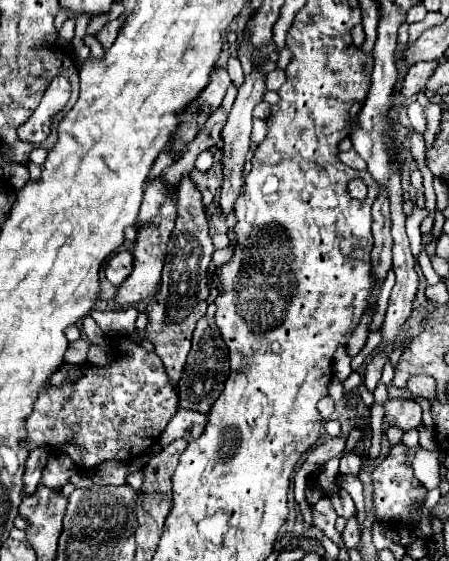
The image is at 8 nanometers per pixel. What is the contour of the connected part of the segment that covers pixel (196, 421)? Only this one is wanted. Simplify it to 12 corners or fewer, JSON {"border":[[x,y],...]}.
{"border":[[179,409],[158,440],[161,448],[201,437],[207,415]]}

